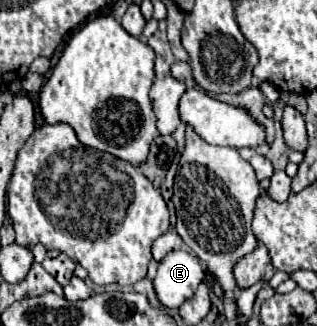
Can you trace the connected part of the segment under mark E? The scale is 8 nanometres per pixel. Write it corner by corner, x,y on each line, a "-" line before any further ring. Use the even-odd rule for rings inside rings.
189,250
169,252
157,268
153,280
159,302
165,308
179,308
189,296
197,292
197,286
205,278
205,270
199,258

